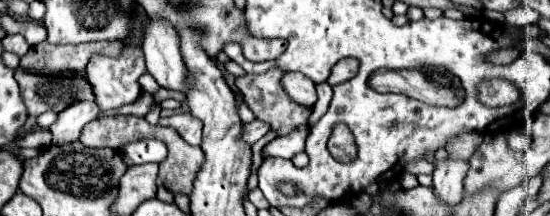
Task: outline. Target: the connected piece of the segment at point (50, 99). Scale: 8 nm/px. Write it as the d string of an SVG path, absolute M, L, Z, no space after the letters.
M18 67L16 79L32 117L38 117L46 111L60 113L76 101L94 101L94 91L84 73L58 73L50 77Z

